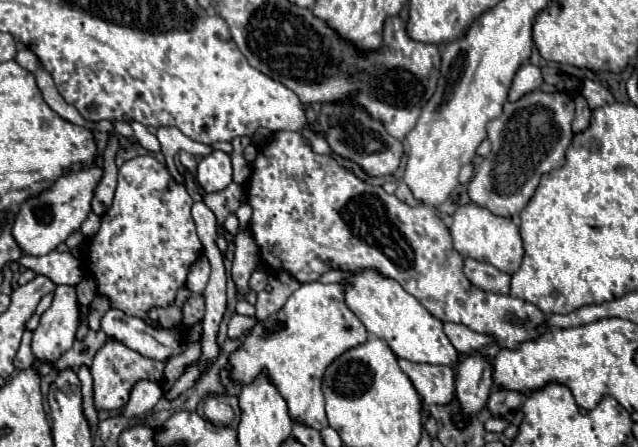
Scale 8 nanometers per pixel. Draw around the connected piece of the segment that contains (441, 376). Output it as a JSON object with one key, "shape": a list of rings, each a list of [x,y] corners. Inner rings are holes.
{"shape":[[[399,359],[399,367],[411,379],[425,405],[449,405],[455,399],[455,373],[445,365],[419,365]]]}

